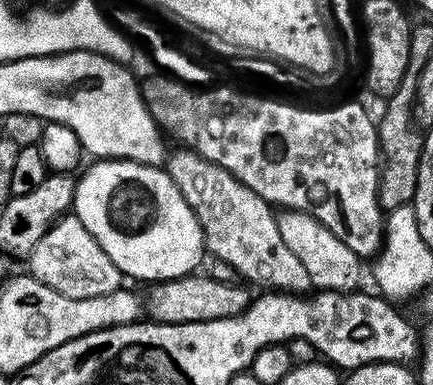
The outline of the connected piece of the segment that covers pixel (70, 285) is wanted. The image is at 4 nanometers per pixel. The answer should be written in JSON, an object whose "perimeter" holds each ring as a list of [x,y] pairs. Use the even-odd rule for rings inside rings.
{"perimeter":[[[65,214],[53,224],[46,234],[42,234],[42,242],[34,246],[30,257],[31,275],[46,286],[58,290],[58,294],[66,294],[70,298],[94,298],[102,294],[110,294],[121,287],[122,273],[114,262],[98,246],[98,242],[82,226],[82,222],[74,214]]]}

